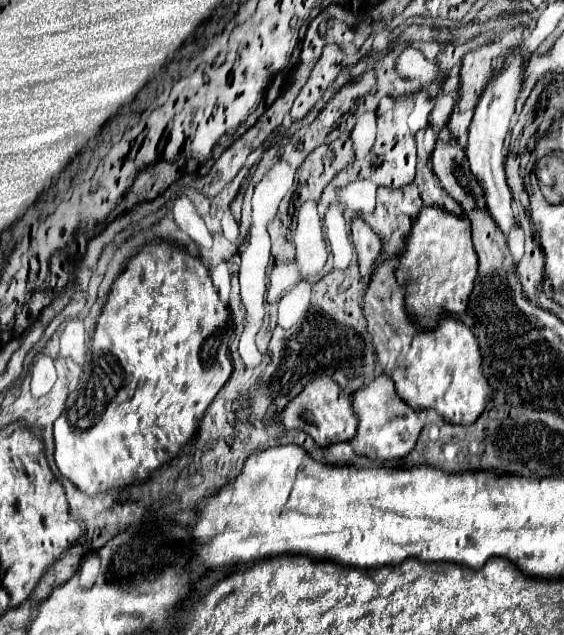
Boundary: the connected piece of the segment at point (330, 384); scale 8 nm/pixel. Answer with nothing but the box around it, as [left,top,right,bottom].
[278,376,356,446]

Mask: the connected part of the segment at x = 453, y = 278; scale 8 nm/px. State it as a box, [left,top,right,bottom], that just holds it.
[398,206,478,326]

